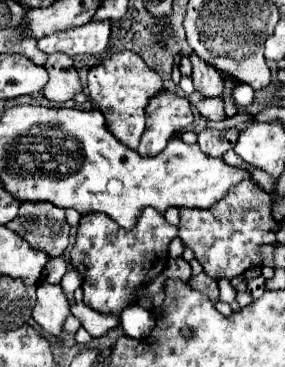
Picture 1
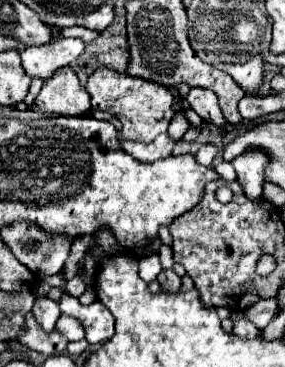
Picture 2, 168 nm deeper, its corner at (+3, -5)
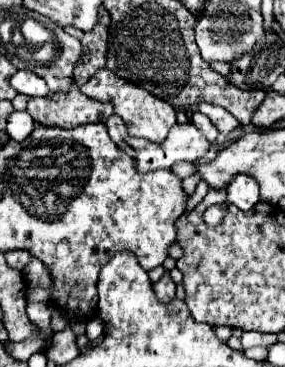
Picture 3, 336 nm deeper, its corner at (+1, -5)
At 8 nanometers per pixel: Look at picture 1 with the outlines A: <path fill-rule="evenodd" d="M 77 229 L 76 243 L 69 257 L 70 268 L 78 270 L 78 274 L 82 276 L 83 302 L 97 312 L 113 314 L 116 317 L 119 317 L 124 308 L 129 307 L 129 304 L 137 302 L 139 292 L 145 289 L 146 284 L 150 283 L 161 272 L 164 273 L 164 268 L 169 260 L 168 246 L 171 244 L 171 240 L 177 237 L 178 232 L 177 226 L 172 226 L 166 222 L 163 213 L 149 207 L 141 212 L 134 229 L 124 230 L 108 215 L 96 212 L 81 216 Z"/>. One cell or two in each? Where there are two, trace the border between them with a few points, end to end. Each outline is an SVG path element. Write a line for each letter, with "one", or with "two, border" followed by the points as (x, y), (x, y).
A: one

